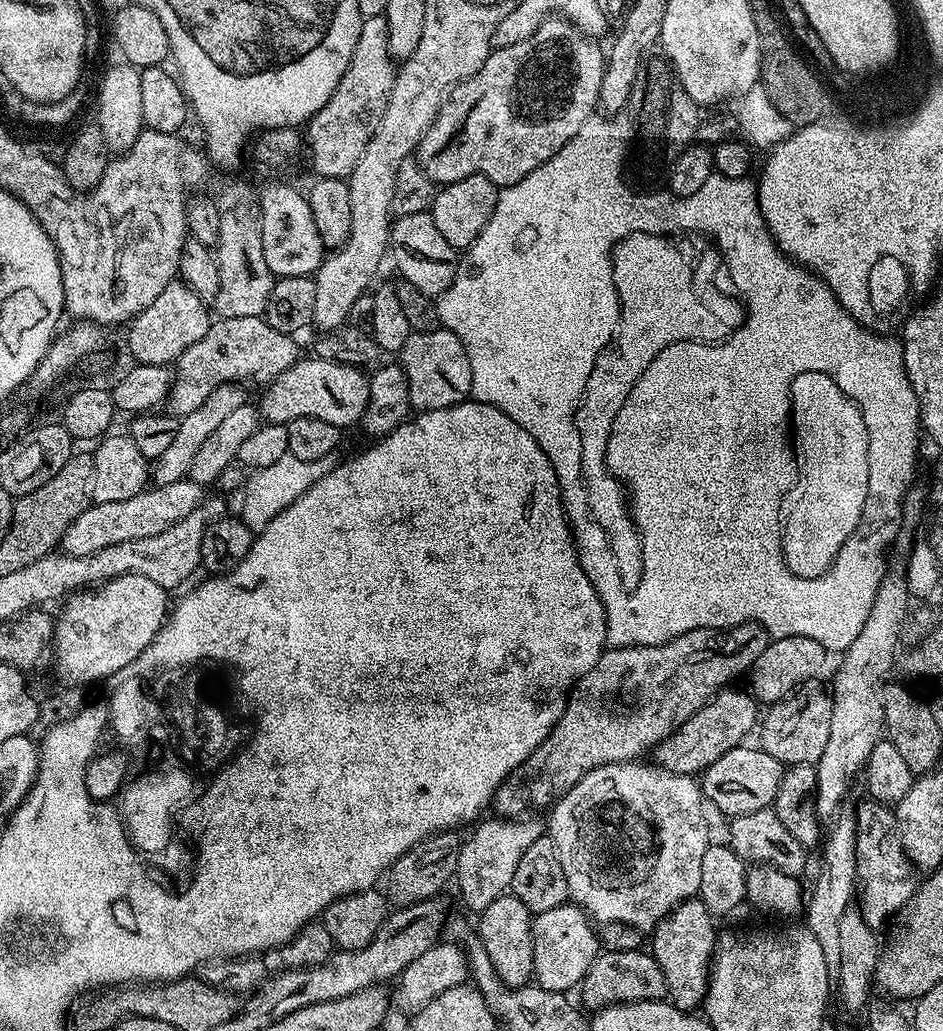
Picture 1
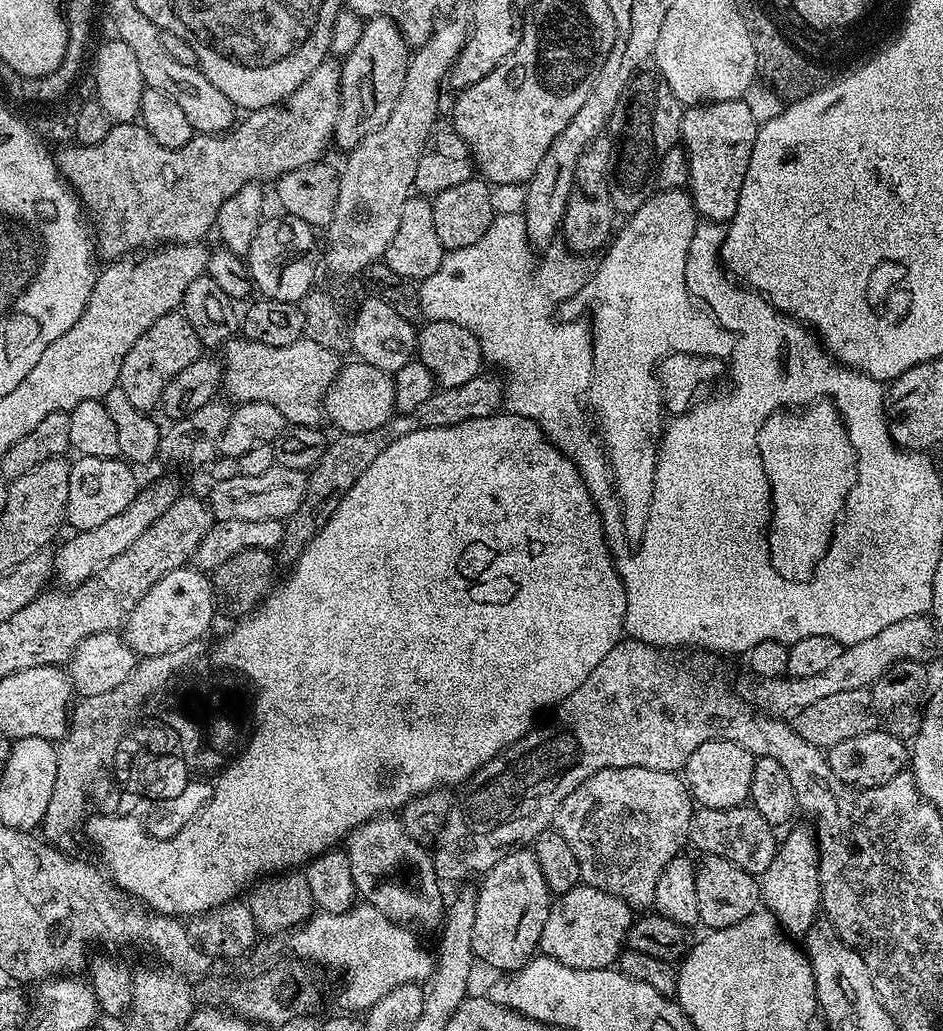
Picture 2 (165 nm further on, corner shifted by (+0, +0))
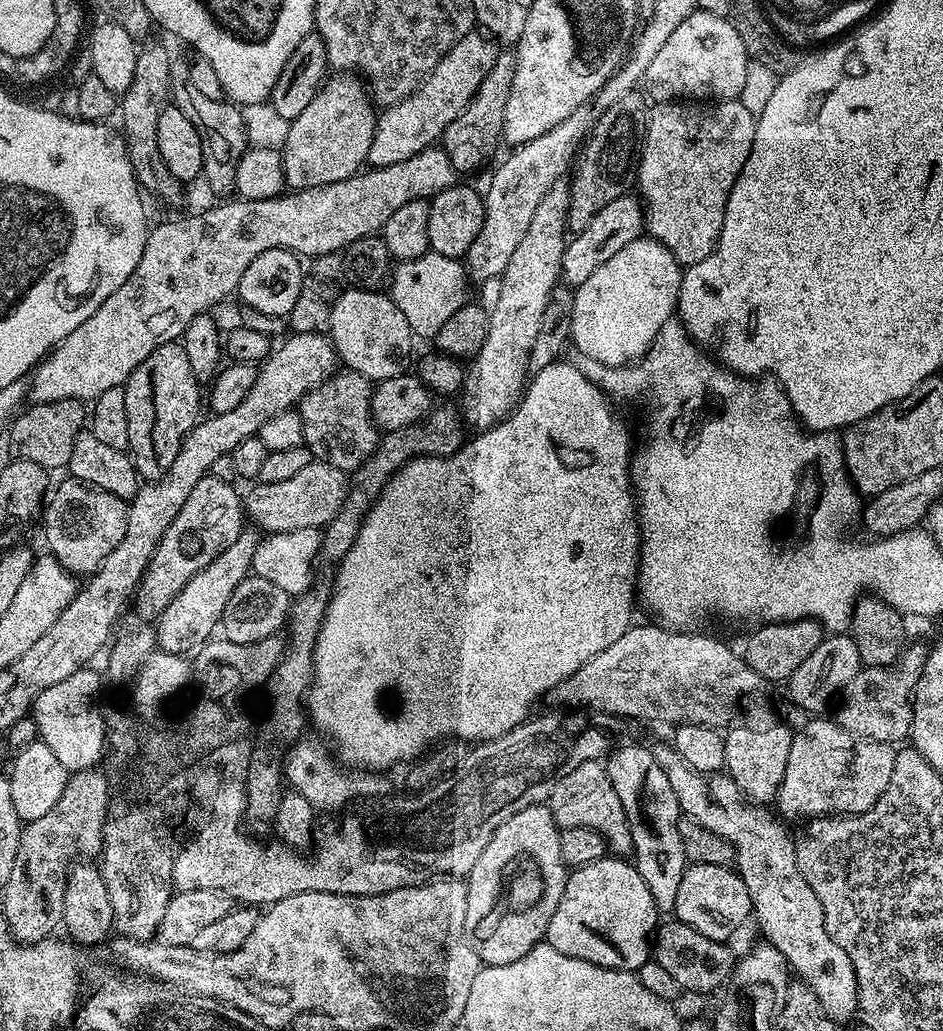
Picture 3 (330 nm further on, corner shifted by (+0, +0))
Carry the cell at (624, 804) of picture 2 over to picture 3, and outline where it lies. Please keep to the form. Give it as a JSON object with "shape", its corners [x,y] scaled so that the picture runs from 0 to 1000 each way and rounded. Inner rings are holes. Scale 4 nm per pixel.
{"shape":[[[627,737],[617,739],[617,743],[609,743],[609,747],[591,758],[579,779],[593,803],[617,801],[630,805],[641,811],[644,825],[657,832],[665,831],[671,825],[664,786],[660,786],[660,778],[655,778],[655,770],[651,770],[645,746],[637,738]]]}

